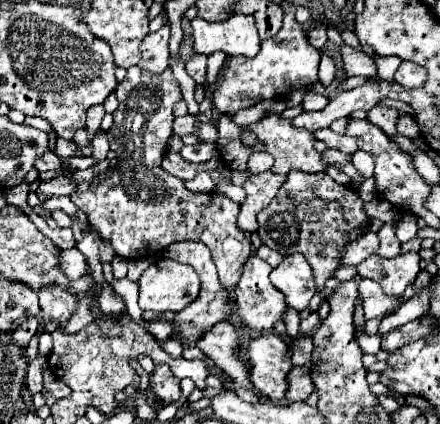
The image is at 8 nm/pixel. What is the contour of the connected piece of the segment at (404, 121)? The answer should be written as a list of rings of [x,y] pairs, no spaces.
[[[403,115],[403,117],[399,117],[397,127],[399,127],[399,133],[401,133],[401,135],[407,135],[407,137],[411,137],[411,139],[419,139],[419,137],[421,137],[421,133],[419,133],[419,125],[415,123],[415,119],[413,119],[411,115]]]

